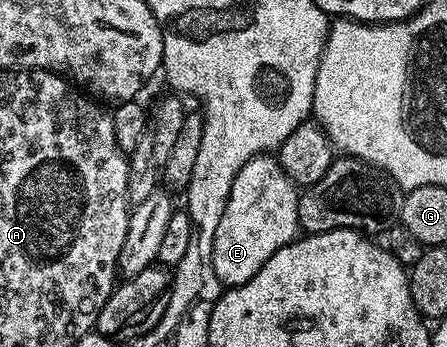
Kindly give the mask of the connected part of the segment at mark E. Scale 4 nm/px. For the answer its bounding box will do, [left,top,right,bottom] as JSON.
[213,156,298,287]

